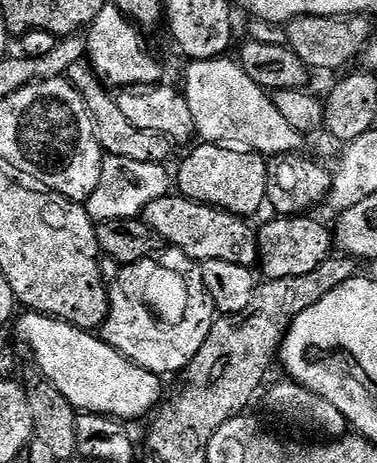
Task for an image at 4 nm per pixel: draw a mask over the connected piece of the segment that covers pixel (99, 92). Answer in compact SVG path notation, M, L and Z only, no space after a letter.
M87 60L74 63L74 67L70 67L70 71L66 74L66 79L82 95L88 113L92 116L92 126L96 129L96 138L100 148L107 156L135 159L137 163L167 162L167 157L171 155L172 149L174 150L173 142L154 131L142 131L138 127L134 127L134 123L128 122L126 115L122 115L122 110L118 108L116 97L108 94L111 93L109 86L100 80Z

